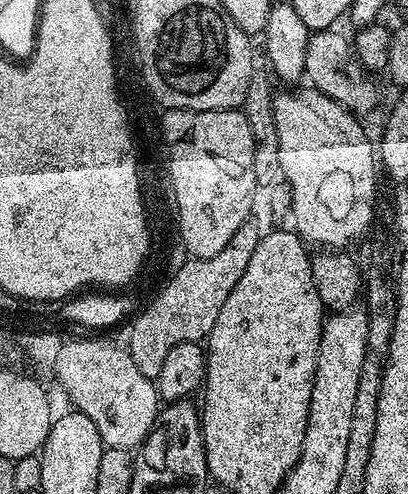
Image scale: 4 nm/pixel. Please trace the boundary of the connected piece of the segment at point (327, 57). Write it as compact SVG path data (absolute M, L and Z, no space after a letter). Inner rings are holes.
M338 28L315 30L311 33L308 40L304 78L313 89L319 90L324 96L328 96L332 100L336 100L355 115L363 116L362 114L366 114L378 106L377 84L370 79L373 77L362 67L351 39L345 38L338 31Z

